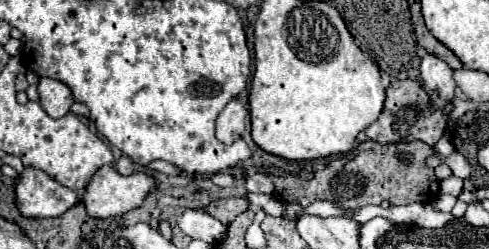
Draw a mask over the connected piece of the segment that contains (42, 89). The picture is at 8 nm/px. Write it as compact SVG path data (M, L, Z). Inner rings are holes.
M40 78L38 94L40 94L40 106L52 118L62 118L64 114L70 112L70 106L74 104L74 96L70 88L54 78Z

